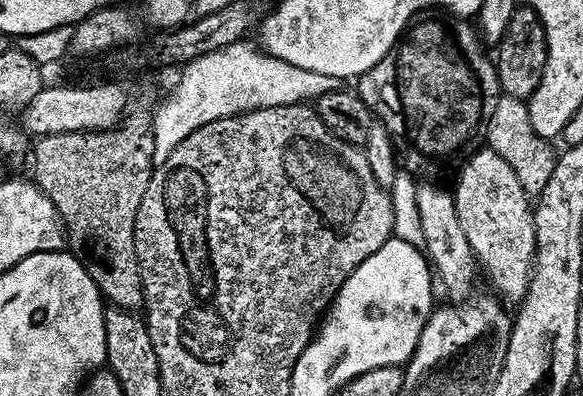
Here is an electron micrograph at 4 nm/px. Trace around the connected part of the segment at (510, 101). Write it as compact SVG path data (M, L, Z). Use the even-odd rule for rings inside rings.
M501 94L498 105L494 105L494 113L490 113L487 146L492 148L510 169L514 169L514 177L518 177L522 187L529 196L537 196L550 181L550 173L554 173L554 165L558 154L557 148L549 140L538 137L534 133L534 125L530 125L528 104L518 97Z

